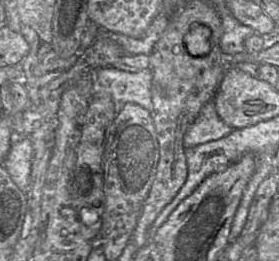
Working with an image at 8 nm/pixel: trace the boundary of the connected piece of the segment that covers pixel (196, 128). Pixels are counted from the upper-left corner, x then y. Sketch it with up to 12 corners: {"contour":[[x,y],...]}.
{"contour":[[212,99],[186,131],[186,149],[218,140],[233,130]]}

